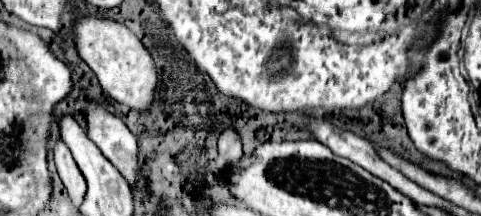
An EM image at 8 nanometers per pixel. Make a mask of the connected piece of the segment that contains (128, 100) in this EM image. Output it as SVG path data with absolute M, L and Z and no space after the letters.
M96 16L78 18L72 30L78 54L98 76L102 90L116 102L136 110L148 110L156 90L156 66L144 44L124 24Z

